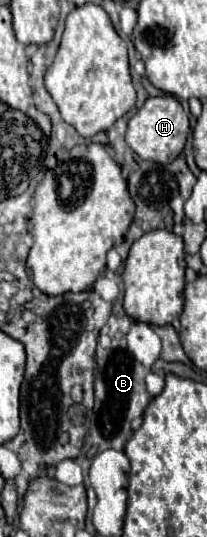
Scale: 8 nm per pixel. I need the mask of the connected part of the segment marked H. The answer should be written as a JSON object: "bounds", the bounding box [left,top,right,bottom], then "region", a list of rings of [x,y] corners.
{"bounds":[125,95,189,165],"region":[[[163,95],[163,97],[149,97],[145,105],[131,117],[125,141],[141,159],[165,165],[179,157],[179,153],[185,147],[187,135],[189,135],[189,117],[185,115],[181,103],[171,95]]]}

